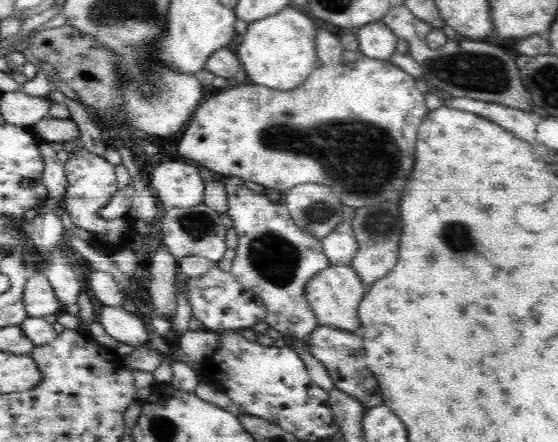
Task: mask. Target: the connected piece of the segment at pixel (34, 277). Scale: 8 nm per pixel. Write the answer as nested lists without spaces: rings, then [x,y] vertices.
[[[31,271],[24,287],[23,302],[30,317],[58,314],[63,307],[43,271]]]

